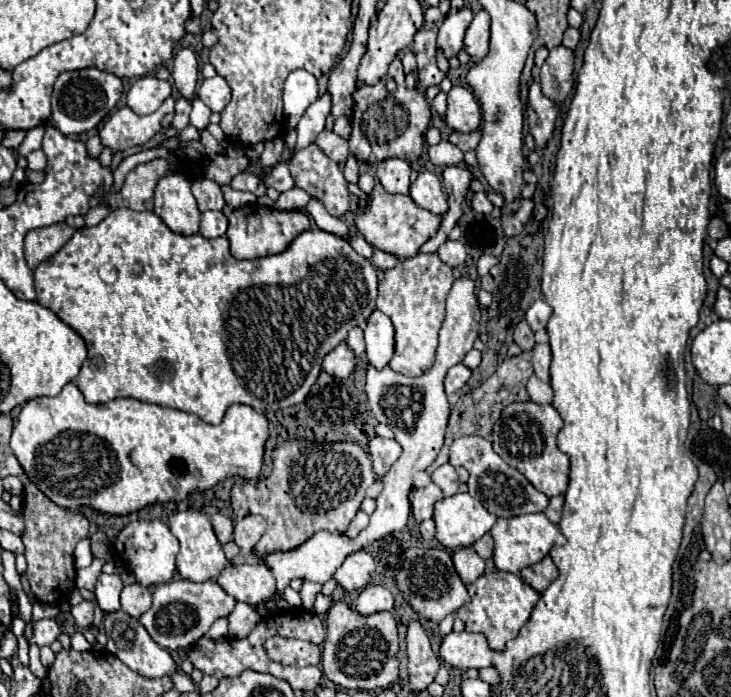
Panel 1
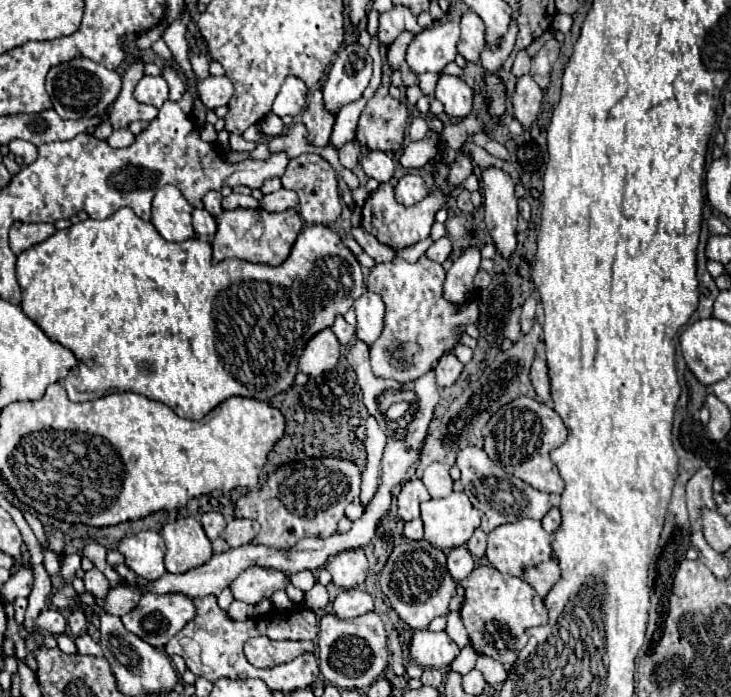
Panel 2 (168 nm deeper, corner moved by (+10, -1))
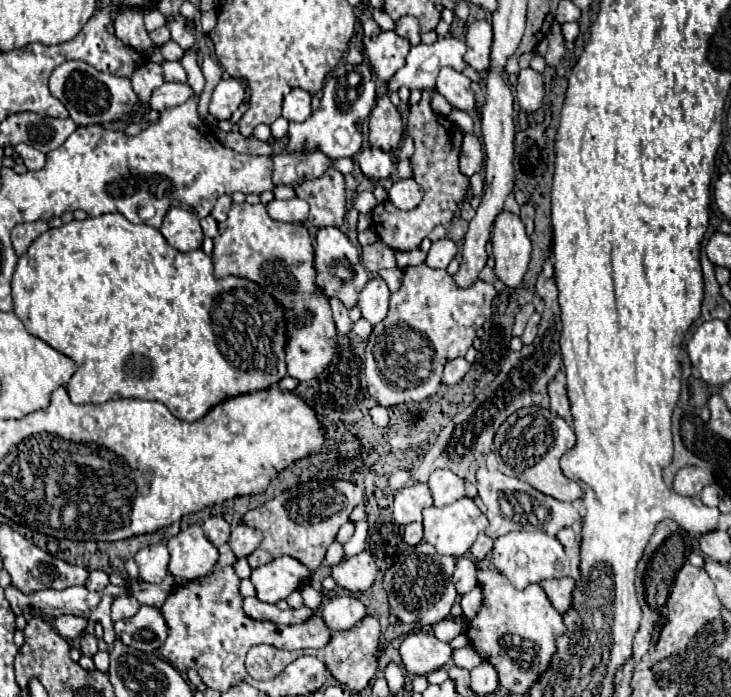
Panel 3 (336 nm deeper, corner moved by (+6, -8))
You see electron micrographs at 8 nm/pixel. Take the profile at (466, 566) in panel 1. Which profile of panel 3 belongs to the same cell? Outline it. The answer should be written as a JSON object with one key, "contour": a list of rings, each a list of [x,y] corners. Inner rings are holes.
{"contour":[[[460,556],[456,560],[456,570],[454,570],[454,584],[458,594],[468,594],[478,582],[476,582],[476,564],[470,556]]]}

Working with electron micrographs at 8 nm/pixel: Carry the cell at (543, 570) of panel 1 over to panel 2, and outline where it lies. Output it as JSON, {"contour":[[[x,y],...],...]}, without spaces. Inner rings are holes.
{"contour":[[[548,559],[548,561],[524,571],[522,579],[528,585],[532,585],[540,597],[544,597],[550,591],[550,587],[560,579],[560,567],[554,559]]]}

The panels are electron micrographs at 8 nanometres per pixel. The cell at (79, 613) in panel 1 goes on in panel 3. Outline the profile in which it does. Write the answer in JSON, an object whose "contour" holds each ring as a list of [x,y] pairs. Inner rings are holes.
{"contour":[[[90,632],[82,634],[82,638],[80,638],[80,650],[82,650],[84,656],[92,658],[98,652],[98,640],[96,640],[96,636],[90,634]]]}

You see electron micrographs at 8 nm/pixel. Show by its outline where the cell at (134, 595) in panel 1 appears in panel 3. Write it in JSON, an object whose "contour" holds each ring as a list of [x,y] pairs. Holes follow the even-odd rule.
{"contour":[[[124,594],[118,596],[112,602],[112,620],[122,620],[122,618],[130,618],[140,610],[140,602],[132,596],[132,594]]]}

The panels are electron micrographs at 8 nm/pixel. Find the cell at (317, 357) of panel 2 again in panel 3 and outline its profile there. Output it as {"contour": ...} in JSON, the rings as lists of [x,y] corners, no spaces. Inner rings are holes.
{"contour":[[[232,204],[224,230],[214,238],[214,276],[238,276],[260,284],[274,300],[284,304],[288,316],[288,374],[300,382],[308,382],[322,374],[336,354],[336,326],[328,298],[316,288],[312,238],[302,224],[284,224],[272,220],[264,204]]]}

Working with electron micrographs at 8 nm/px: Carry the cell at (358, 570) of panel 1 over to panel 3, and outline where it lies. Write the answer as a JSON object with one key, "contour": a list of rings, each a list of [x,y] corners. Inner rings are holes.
{"contour":[[[360,552],[352,558],[342,560],[338,566],[332,568],[332,578],[338,586],[350,592],[364,592],[372,586],[376,578],[376,562],[370,552]]]}

